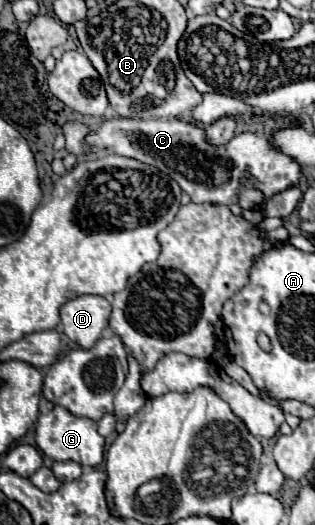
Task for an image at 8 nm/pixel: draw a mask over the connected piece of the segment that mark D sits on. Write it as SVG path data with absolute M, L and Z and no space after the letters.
M82 295L70 299L60 311L62 331L72 343L92 349L102 331L108 327L110 313L110 303L100 295Z

